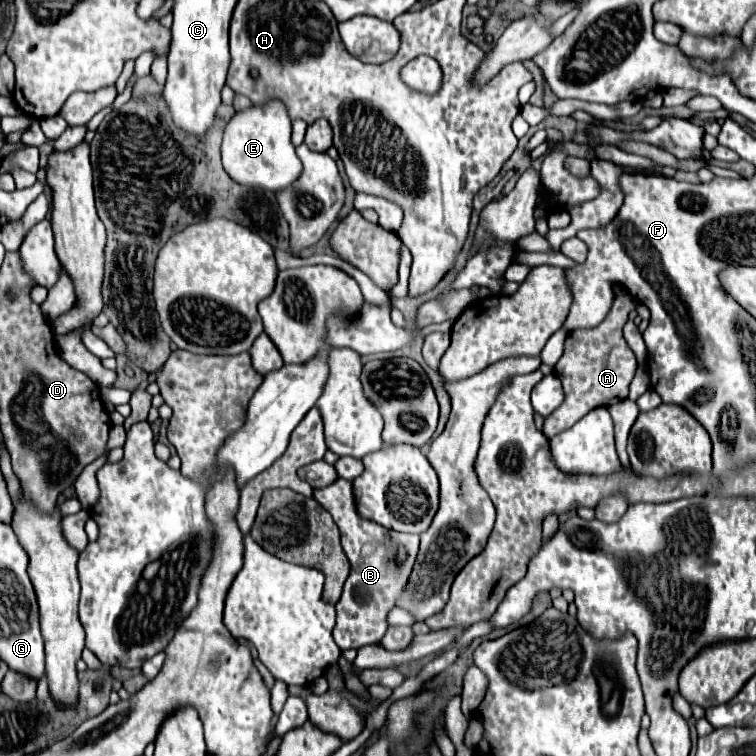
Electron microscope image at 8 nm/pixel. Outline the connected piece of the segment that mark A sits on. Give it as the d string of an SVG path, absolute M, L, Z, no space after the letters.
M617 295L610 309L610 317L604 321L608 331L600 333L610 337L566 337L564 353L554 365L554 373L562 381L564 403L544 419L542 433L548 439L570 429L592 409L608 407L628 397L628 385L636 373L636 357L632 355L632 351L628 351L628 343L624 343L622 327L628 321L628 313L632 309L636 309L636 299L632 299L630 295Z

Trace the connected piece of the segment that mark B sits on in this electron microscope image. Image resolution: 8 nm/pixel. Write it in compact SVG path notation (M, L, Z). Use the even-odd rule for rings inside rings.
M338 479L324 489L314 489L314 499L332 515L334 523L338 525L342 549L350 561L350 575L344 583L342 597L336 603L334 641L342 651L378 643L388 629L386 615L394 607L394 601L404 589L404 583L408 581L408 575L416 561L420 537L390 531L386 527L380 527L378 523L362 519L356 513L350 481ZM402 549L404 553L400 553Z

